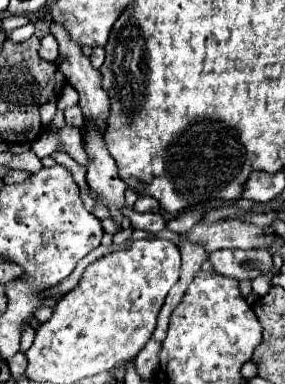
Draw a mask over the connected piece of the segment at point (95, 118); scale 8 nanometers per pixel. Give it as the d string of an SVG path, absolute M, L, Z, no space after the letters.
M59 23L49 25L49 33L57 39L59 51L63 55L63 63L59 71L67 77L67 81L79 93L79 107L87 121L93 121L103 131L103 123L107 119L107 93L101 87L99 71L91 67L89 57L81 53L81 47L69 37L67 29Z

